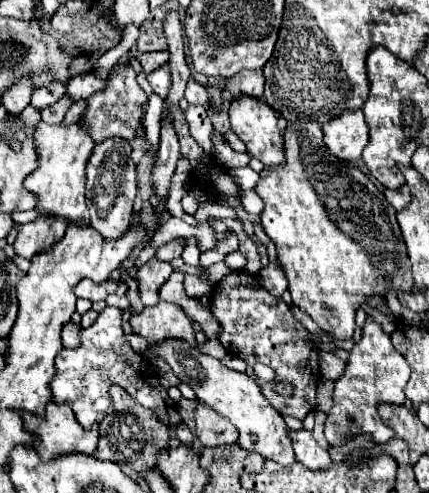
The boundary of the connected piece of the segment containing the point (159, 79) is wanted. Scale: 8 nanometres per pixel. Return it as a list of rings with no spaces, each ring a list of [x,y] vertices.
[[[167,65],[159,67],[157,71],[149,73],[147,75],[147,81],[149,85],[153,87],[153,91],[161,97],[161,99],[167,99],[167,93],[169,93],[169,87],[171,87],[171,71]]]

